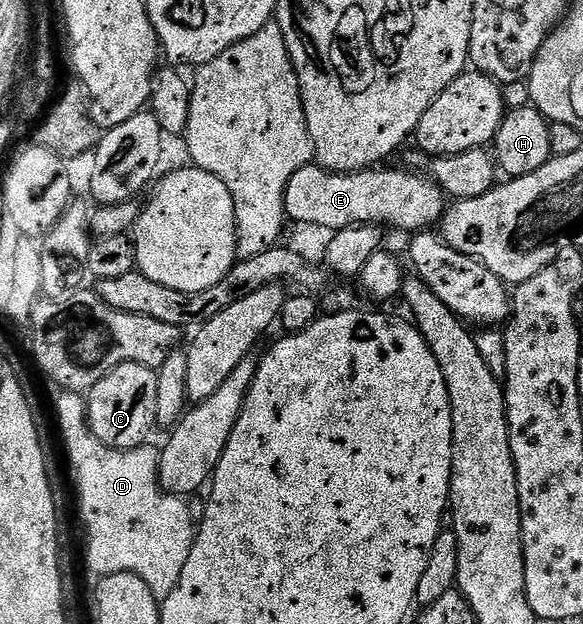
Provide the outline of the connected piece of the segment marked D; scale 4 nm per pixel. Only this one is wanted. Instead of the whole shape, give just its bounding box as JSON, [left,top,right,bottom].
[58,392,196,599]

